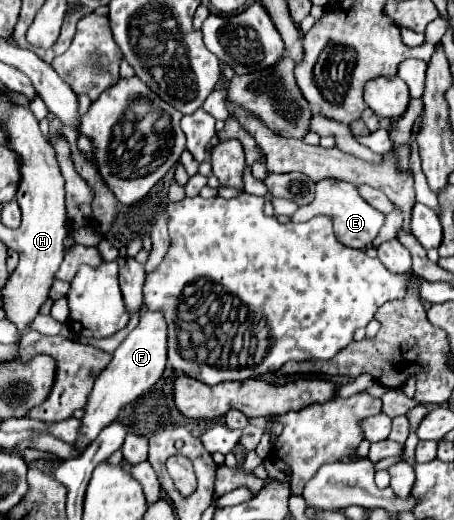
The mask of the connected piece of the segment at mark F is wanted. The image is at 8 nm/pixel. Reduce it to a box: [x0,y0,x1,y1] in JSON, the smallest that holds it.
[75,311,167,453]

